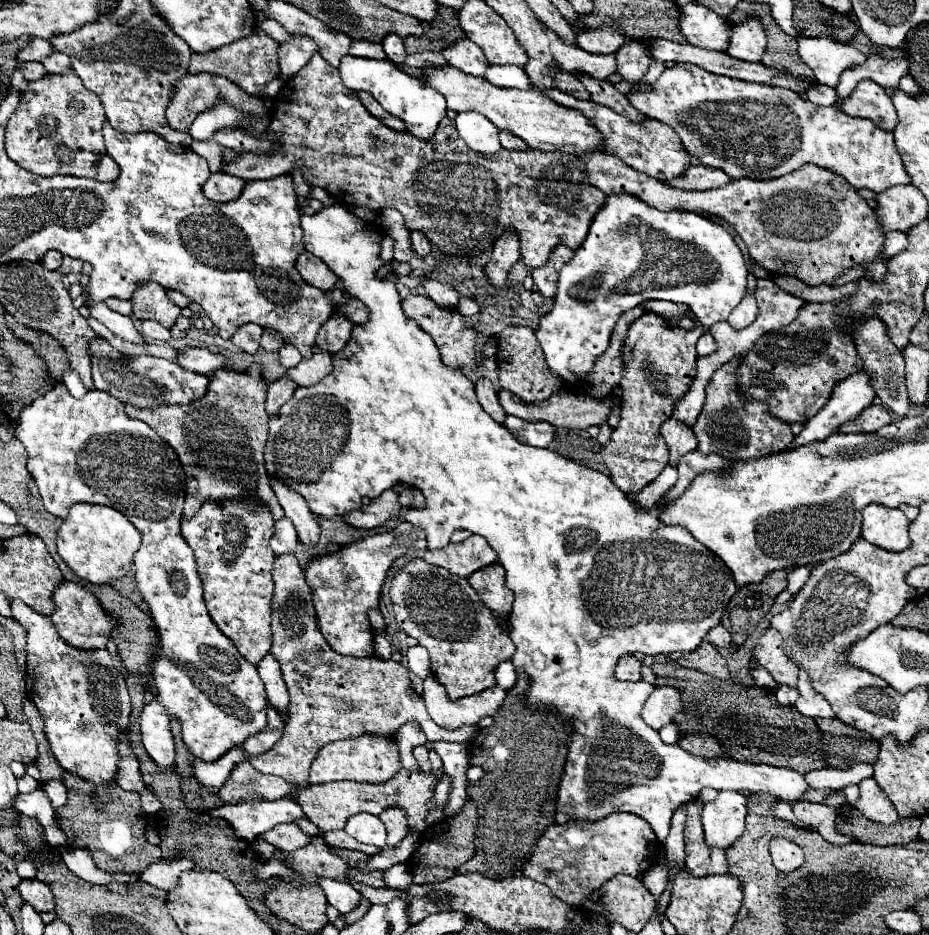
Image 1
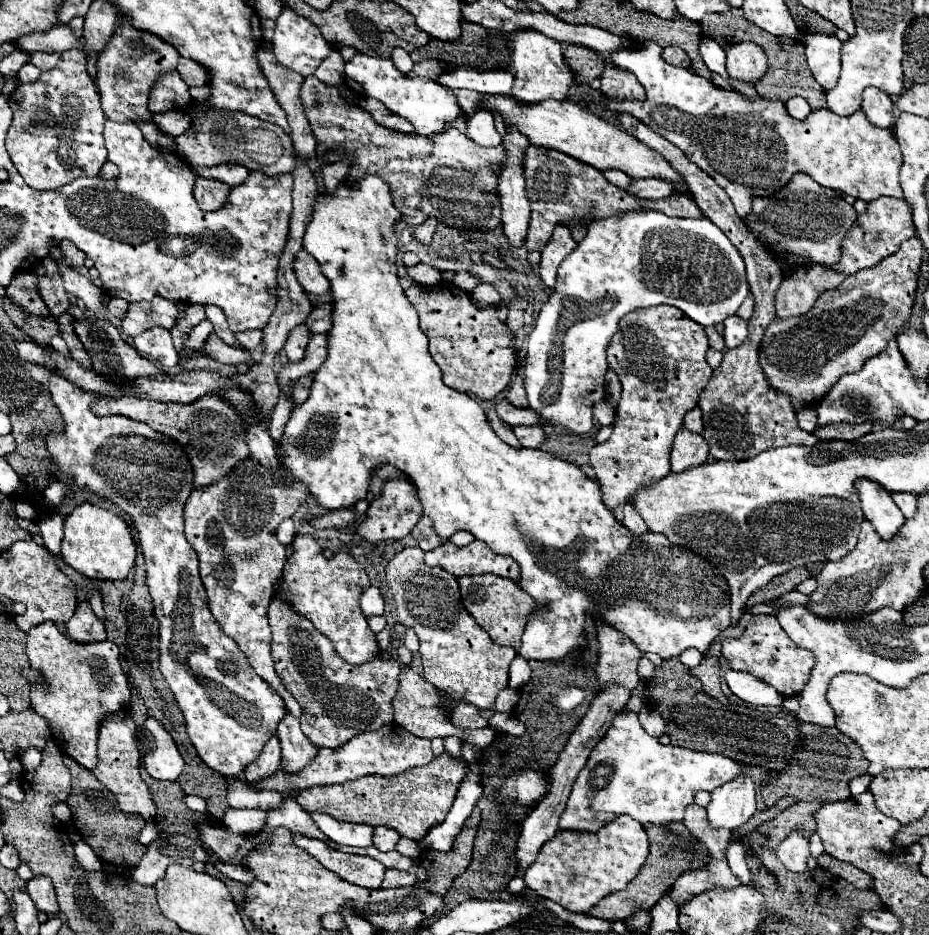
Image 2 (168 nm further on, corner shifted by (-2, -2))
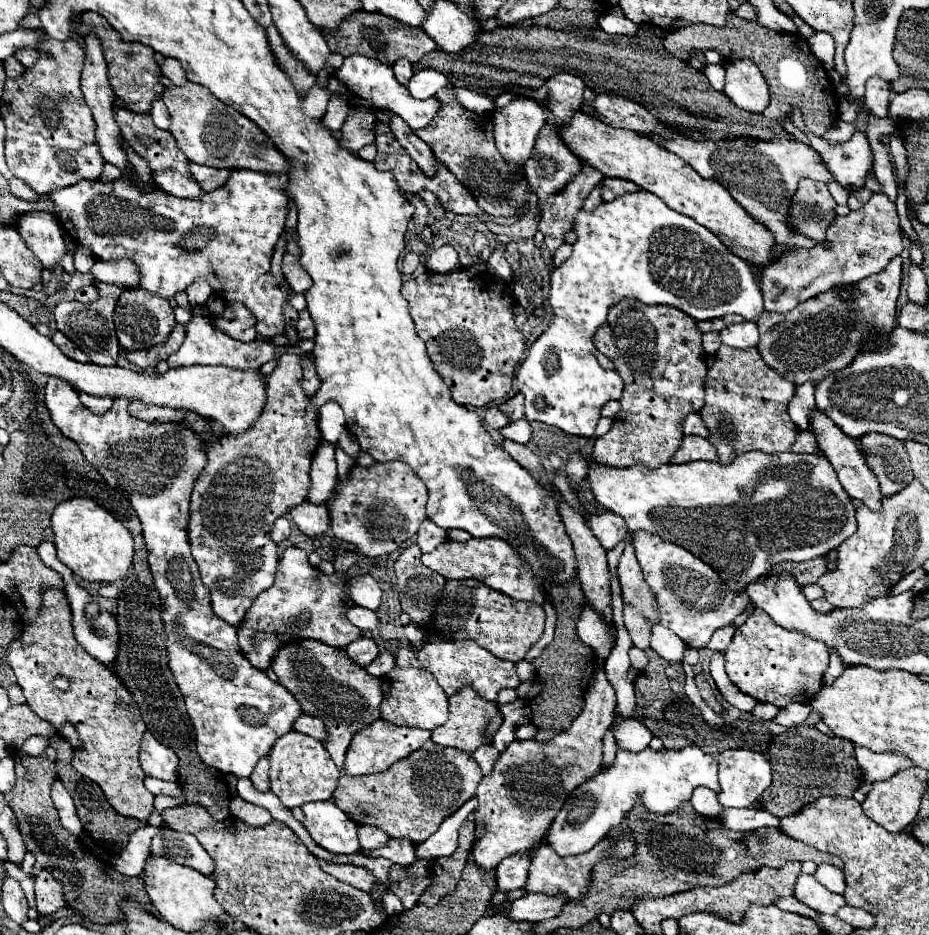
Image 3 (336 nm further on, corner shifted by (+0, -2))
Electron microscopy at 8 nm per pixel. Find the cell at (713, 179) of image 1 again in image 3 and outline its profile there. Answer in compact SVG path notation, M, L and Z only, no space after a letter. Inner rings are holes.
M605 179L603 181L603 187L601 187L601 197L603 201L611 201L615 197L619 197L621 193L633 193L637 191L639 187L627 179Z

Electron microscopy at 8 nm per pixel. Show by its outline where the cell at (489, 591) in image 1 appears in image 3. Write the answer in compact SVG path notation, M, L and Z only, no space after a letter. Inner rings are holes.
M467 579L467 581L447 581L429 623L427 625L409 623L405 627L405 633L411 645L423 647L427 643L425 637L429 635L427 627L431 627L431 631L441 639L447 641L473 639L475 643L479 643L479 647L487 649L495 657L517 663L525 657L529 647L533 647L539 641L539 637L543 635L543 625L545 611L541 605L513 601L511 597L493 591L483 583Z

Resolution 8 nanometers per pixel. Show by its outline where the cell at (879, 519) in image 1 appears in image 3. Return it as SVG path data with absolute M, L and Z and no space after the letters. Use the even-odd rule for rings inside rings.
M815 407L815 409L811 411L811 415L809 415L809 425L811 425L809 429L811 429L811 431L815 433L815 437L817 437L819 451L821 451L821 453L829 459L829 463L833 465L833 469L835 469L835 473L837 473L841 485L843 485L843 489L845 489L851 497L855 497L855 499L867 503L867 507L871 507L873 511L877 511L883 495L881 495L881 491L879 491L879 483L877 483L875 475L873 475L871 469L867 467L867 463L865 463L863 455L859 453L855 441L853 441L851 437L847 437L847 435L845 435L823 411L819 411L817 407Z

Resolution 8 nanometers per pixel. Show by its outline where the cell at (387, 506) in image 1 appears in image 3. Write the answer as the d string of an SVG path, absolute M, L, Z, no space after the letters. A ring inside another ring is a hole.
M303 501L289 511L289 517L307 537L319 537L329 529L327 507L323 505L313 505Z

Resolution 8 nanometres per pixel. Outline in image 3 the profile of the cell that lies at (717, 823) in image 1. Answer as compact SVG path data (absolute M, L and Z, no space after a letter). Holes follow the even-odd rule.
M727 749L717 755L719 763L719 803L729 809L729 807L749 807L753 805L761 793L771 785L771 765L767 755L751 749Z

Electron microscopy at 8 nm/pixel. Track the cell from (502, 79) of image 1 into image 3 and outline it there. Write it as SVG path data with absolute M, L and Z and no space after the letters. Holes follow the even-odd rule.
M421 69L411 77L407 91L415 99L429 99L441 87L447 87L447 85L449 85L449 79L443 73L437 73L437 71L431 71L431 69Z

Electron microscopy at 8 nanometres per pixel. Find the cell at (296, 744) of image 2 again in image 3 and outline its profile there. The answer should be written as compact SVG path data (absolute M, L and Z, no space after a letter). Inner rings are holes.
M289 731L287 735L279 737L271 749L271 791L279 797L283 807L293 809L301 807L307 801L321 801L331 799L333 791L337 789L337 781L341 771L335 767L333 759L327 755L327 749L313 737Z

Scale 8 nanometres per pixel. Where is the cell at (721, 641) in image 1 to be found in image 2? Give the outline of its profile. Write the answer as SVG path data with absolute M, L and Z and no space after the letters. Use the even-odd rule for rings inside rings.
M771 615L751 617L745 633L739 639L725 639L721 643L721 655L729 661L731 669L753 673L761 681L773 685L785 697L801 693L803 685L809 679L809 671L813 667L813 653L803 651L799 647L795 651L795 643L785 635L777 617Z

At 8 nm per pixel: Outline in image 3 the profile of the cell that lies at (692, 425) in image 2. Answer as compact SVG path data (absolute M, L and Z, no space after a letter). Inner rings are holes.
M687 415L687 419L683 421L683 431L685 431L685 435L697 435L697 437L709 435L709 431L699 415Z

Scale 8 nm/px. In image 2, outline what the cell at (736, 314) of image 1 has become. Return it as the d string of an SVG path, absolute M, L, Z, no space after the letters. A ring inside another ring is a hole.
M733 315L733 317L729 317L729 319L725 319L725 335L723 335L723 339L725 339L725 345L727 347L737 347L737 345L741 345L743 341L745 341L745 337L747 337L747 327L749 327L749 323L745 321L745 319L741 319L741 317L737 317L737 315Z

